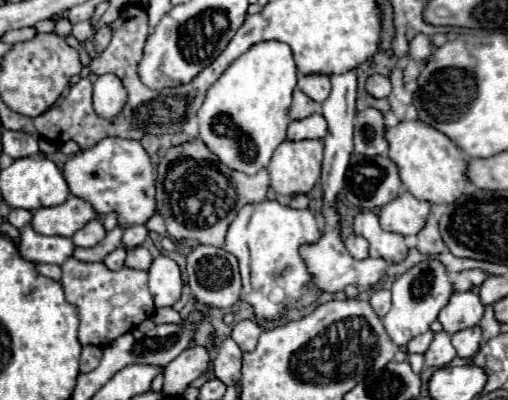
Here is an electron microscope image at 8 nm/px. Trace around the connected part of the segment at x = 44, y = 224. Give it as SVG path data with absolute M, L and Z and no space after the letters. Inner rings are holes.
M69 196L61 206L39 208L33 214L31 226L41 234L57 234L69 238L77 230L85 228L85 224L91 220L97 220L95 208L79 196Z

